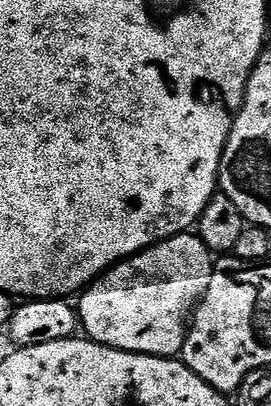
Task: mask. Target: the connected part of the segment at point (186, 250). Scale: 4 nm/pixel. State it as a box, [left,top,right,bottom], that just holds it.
[75,233,214,356]

